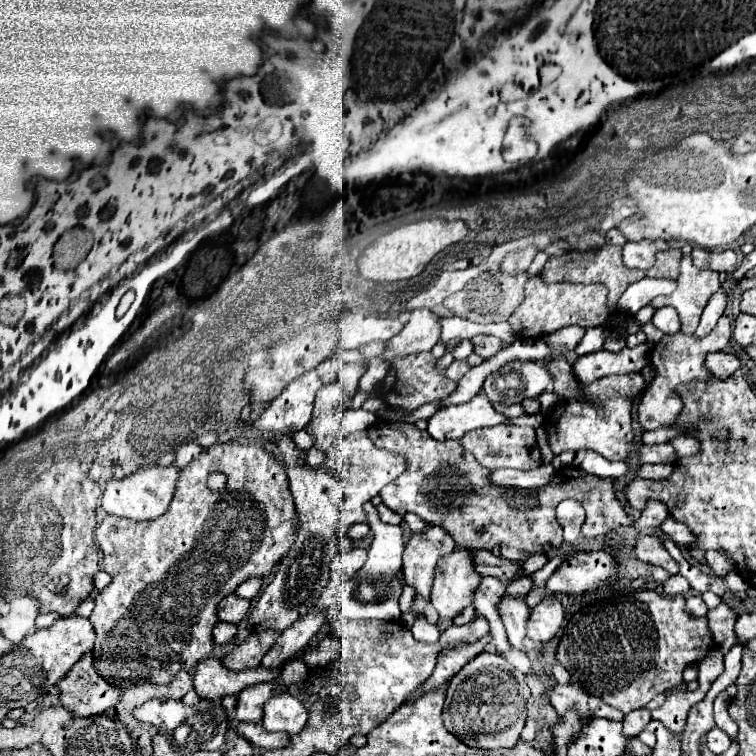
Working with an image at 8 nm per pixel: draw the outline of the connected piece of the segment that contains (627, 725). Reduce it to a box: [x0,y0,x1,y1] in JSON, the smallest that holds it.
[624,709,650,739]

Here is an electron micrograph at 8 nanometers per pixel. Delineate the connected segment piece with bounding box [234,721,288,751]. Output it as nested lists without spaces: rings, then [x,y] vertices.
[[[236,721],[236,733],[244,739],[248,739],[252,745],[260,747],[260,749],[282,749],[284,745],[288,745],[288,735],[284,733],[270,733],[266,731],[262,725],[258,723],[240,723]]]

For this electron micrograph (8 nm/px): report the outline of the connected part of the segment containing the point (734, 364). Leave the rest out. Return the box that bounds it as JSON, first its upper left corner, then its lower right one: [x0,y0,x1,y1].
[704,351,740,379]

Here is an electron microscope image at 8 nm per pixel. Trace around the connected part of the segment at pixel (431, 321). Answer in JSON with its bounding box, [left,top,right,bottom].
[384,309,438,361]

